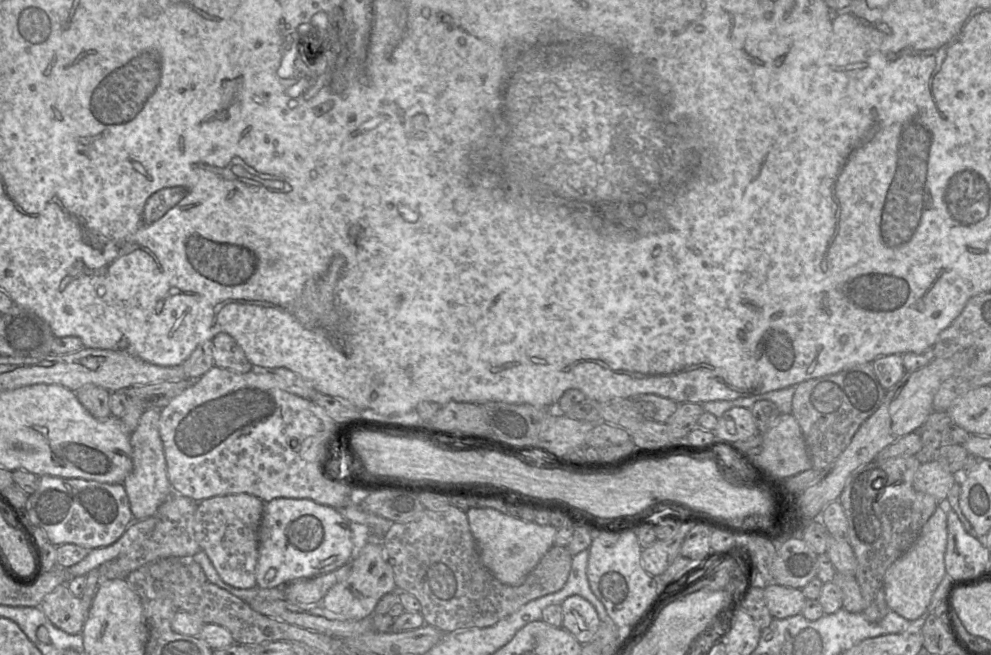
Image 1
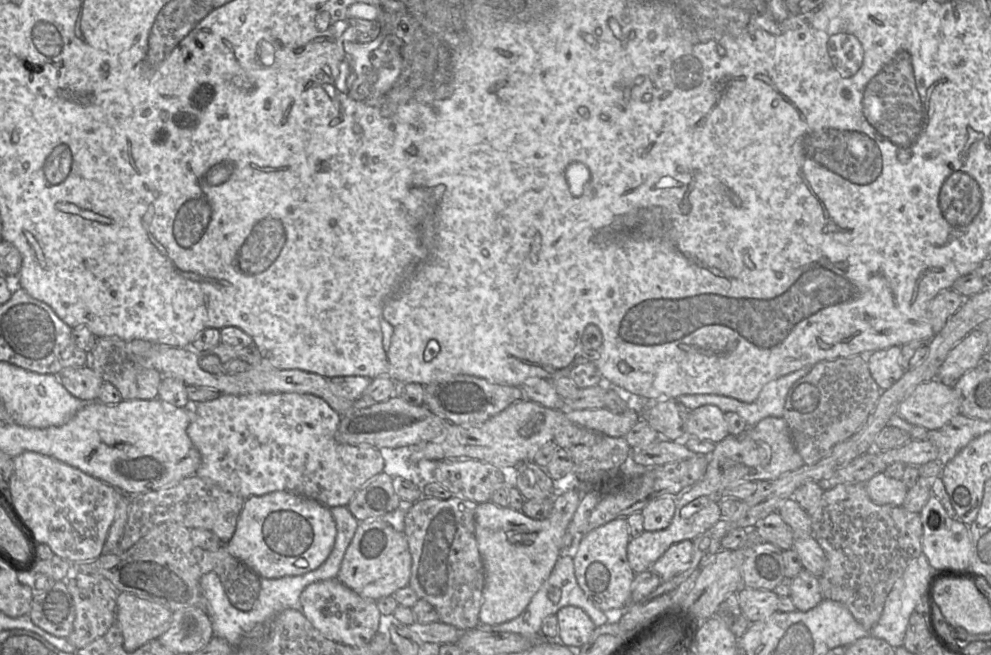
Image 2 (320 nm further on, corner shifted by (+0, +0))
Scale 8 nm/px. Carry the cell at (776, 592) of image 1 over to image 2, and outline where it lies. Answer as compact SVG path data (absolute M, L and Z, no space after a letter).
M744 587L737 597L742 613L750 623L764 621L778 611L779 596L774 591Z

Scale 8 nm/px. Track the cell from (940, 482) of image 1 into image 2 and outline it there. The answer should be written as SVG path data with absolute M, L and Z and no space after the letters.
M878 473L866 482L870 499L878 505L902 506L909 491L902 480Z

